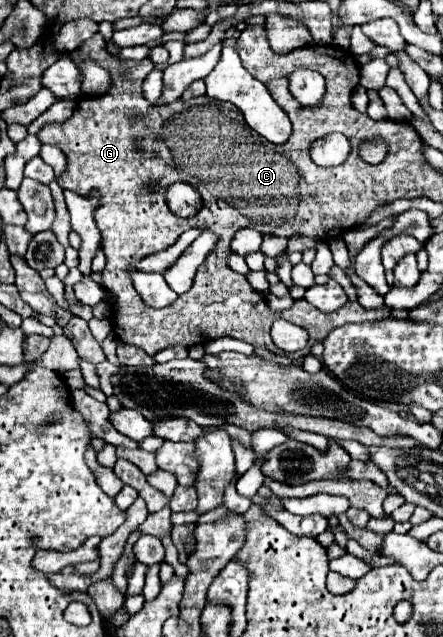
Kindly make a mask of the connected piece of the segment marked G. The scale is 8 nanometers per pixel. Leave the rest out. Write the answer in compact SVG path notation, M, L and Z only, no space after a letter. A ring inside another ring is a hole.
M100 32L94 34L92 38L88 38L86 42L82 42L74 52L70 52L66 56L72 62L78 62L78 58L96 60L96 64L100 64L110 74L112 84L104 94L98 94L98 96L82 94L78 98L74 114L62 124L44 124L42 130L38 132L38 138L44 144L58 146L66 156L66 170L56 180L62 190L70 190L70 192L74 192L78 196L84 196L84 198L88 198L92 194L98 196L98 208L94 212L94 220L96 220L96 226L98 226L98 230L102 234L102 250L104 250L106 260L108 260L106 268L102 270L102 284L112 294L114 334L122 342L134 344L134 346L142 348L146 354L154 356L156 352L164 350L168 346L176 346L176 344L194 346L194 344L202 344L206 340L232 336L232 338L248 342L252 346L266 346L270 352L282 356L284 350L276 348L272 338L270 338L270 326L277 318L283 318L297 326L302 326L310 334L310 342L306 344L306 348L290 354L290 360L300 362L306 354L310 354L310 348L316 342L322 342L334 328L350 324L350 322L384 320L384 318L390 316L388 306L382 306L382 308L376 308L376 310L366 310L358 302L346 302L342 308L338 308L338 310L334 310L330 314L324 314L318 308L310 306L304 298L295 300L293 306L282 314L272 312L268 308L268 304L264 302L264 298L248 284L248 280L242 274L236 274L226 266L226 254L230 252L230 238L234 236L234 230L240 230L242 226L256 228L258 218L246 218L246 214L242 214L242 210L238 210L238 206L228 202L228 198L224 198L222 194L214 194L214 186L210 186L210 174L206 174L206 178L198 178L196 172L194 172L194 170L206 170L206 166L230 166L230 158L234 158L234 154L246 154L246 150L250 150L250 126L246 124L240 110L230 102L218 102L218 100L212 100L208 96L192 98L188 102L178 100L178 102L164 104L164 106L152 106L142 96L142 80L146 78L148 64L152 64L152 62L150 60L140 60L140 62L126 62L124 64L122 60L114 58L112 54L106 54L106 40L102 40ZM136 140L142 142L144 150L134 150L132 148L132 144ZM174 182L188 182L188 184L196 186L198 192L202 192L202 210L198 210L196 216L178 218L166 206L164 194L166 194L166 188L170 184L174 184ZM190 228L204 228L204 230L214 232L218 236L216 248L212 250L212 258L206 258L200 264L196 280L194 280L192 288L186 294L178 296L172 306L154 310L154 308L146 306L144 300L140 298L140 294L134 290L134 286L130 282L130 276L128 276L128 266L136 268L136 264L144 256L170 248L180 238L180 234L190 230Z

